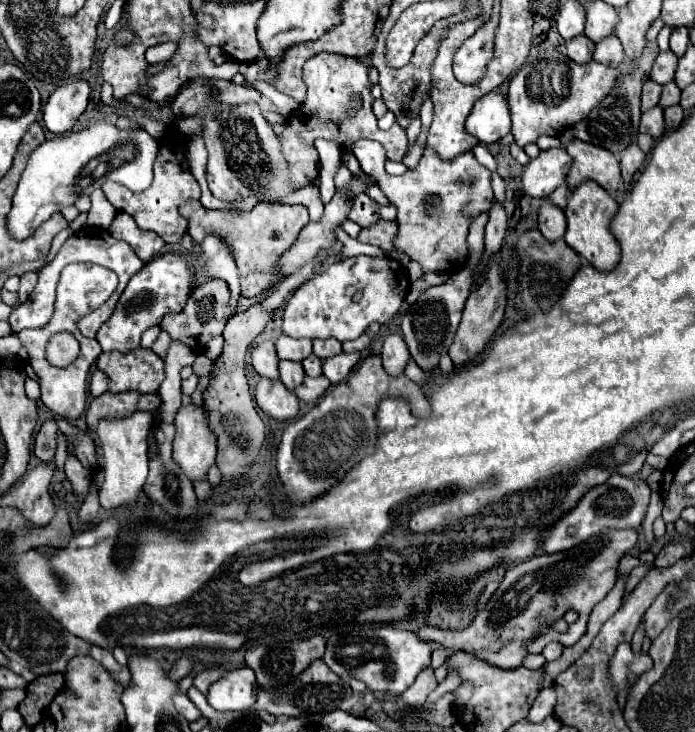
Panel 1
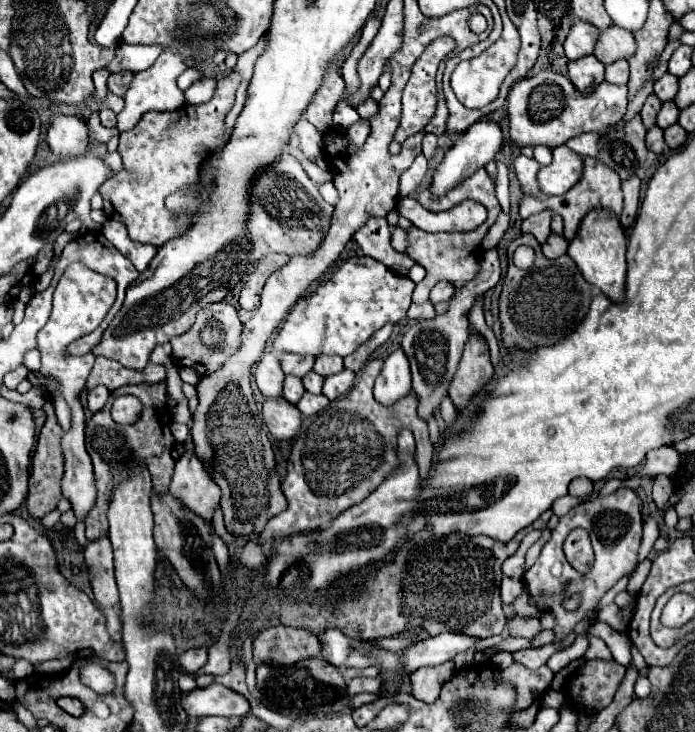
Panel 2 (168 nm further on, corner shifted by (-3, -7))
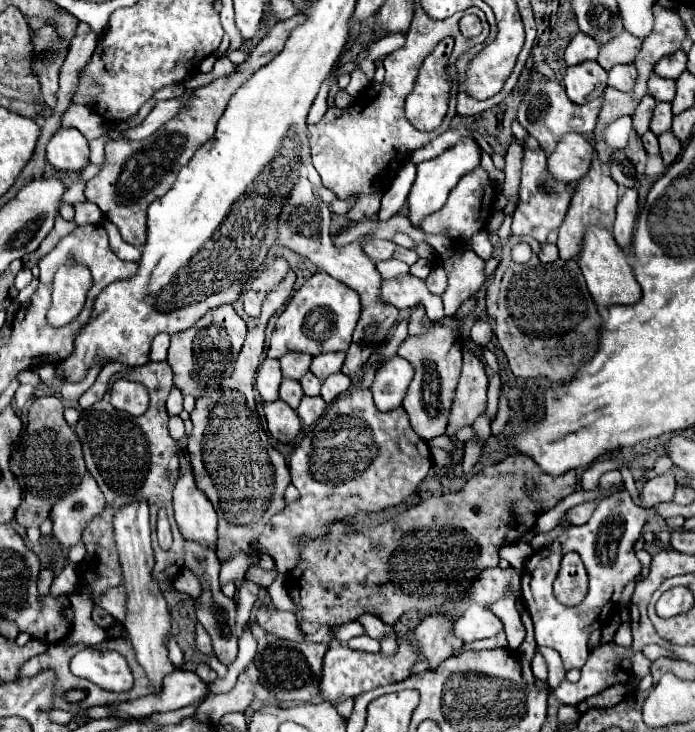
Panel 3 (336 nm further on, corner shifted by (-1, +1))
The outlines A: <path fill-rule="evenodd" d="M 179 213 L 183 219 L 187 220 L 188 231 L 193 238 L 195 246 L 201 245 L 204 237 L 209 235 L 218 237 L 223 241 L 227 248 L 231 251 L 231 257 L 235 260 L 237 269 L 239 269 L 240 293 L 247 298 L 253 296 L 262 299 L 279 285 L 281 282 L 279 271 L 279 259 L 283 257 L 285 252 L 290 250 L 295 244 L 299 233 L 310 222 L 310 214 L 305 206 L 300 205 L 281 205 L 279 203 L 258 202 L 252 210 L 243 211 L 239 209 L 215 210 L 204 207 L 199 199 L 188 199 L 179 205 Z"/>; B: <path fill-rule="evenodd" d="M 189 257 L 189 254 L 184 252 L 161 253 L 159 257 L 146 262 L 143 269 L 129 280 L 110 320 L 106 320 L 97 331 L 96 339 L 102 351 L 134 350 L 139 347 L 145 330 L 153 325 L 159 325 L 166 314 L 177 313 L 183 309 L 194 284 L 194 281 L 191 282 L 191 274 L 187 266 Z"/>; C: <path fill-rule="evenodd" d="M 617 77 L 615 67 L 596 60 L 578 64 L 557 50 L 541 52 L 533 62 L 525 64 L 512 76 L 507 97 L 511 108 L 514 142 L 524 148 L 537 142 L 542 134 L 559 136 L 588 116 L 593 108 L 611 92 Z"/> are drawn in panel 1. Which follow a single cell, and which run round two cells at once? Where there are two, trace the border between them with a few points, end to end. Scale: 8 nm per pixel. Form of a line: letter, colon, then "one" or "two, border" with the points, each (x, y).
A: one
B: one
C: one

